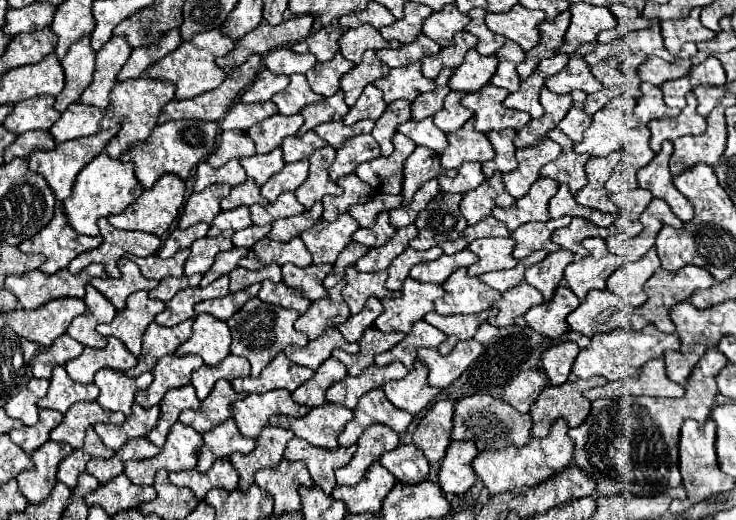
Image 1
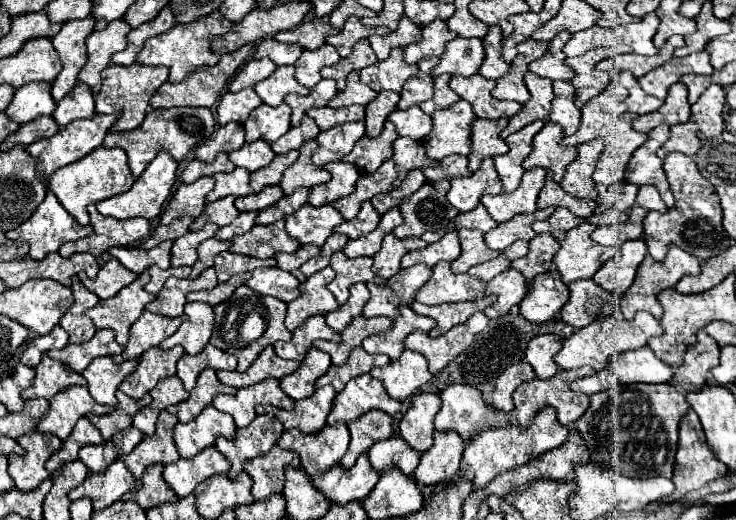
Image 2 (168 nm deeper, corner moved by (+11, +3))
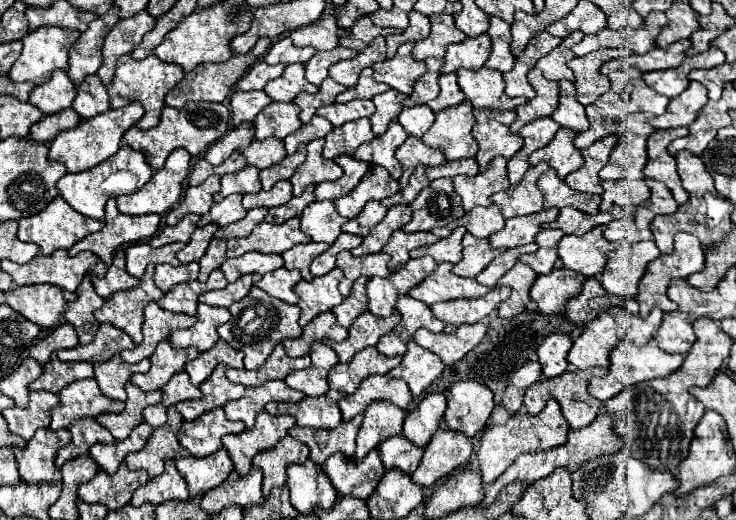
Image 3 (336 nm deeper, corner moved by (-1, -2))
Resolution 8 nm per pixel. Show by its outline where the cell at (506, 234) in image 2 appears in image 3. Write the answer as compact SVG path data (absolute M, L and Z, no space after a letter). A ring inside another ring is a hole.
M544 209L524 217L512 217L506 221L506 227L490 237L490 245L496 249L514 249L528 245L536 239L536 233L544 223L550 223L558 217L558 209Z

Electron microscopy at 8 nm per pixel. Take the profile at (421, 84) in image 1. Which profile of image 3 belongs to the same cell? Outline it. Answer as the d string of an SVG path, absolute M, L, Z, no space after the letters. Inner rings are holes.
M404 43L404 45L400 45L398 53L390 61L376 63L372 67L374 69L374 75L372 75L374 81L386 83L400 93L410 95L416 79L420 79L426 71L424 63L418 63L412 59L412 55L410 55L412 49L414 49L412 43Z

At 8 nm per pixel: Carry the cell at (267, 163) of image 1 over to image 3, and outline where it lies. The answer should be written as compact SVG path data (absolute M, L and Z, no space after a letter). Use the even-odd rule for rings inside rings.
M274 137L264 139L264 141L254 139L250 143L250 147L246 147L242 153L244 153L248 165L252 165L256 169L268 169L272 165L278 165L286 157L284 143L280 139L274 139Z

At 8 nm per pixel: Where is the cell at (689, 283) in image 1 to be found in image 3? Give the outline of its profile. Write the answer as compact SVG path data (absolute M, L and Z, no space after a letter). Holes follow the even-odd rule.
M676 233L674 251L670 255L660 255L656 261L650 261L648 269L646 269L646 275L640 281L640 291L636 295L636 301L640 305L640 317L646 317L652 307L660 307L664 313L676 311L678 307L666 295L668 285L676 279L686 279L690 273L696 273L700 269L704 269L704 251L702 251L700 241L696 237L692 237L690 233Z

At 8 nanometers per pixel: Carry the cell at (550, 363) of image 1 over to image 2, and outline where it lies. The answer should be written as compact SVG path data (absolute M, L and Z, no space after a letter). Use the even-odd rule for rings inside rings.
M558 334L536 336L528 342L524 358L534 368L538 378L552 378L558 372L554 356L560 348L562 348L562 338Z

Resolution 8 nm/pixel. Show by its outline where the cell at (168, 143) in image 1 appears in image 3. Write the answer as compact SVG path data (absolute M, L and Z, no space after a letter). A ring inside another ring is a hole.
M188 103L184 109L172 109L172 107L164 107L162 109L162 117L160 123L148 131L142 131L138 127L130 127L124 133L124 143L132 149L138 149L140 153L144 153L148 165L158 171L164 167L166 157L174 151L174 149L186 149L192 157L200 155L204 149L208 149L214 141L218 141L220 137L224 137L224 133L228 131L228 109L222 103Z

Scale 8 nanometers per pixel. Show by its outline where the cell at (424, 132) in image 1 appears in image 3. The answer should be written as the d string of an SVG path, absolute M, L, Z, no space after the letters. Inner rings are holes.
M416 105L416 107L406 107L398 121L400 125L414 137L422 137L432 125L434 125L434 113L428 109L428 105Z

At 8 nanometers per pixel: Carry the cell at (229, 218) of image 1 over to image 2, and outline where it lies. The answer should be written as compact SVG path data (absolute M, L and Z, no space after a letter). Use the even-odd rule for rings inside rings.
M226 196L226 198L220 198L216 202L210 202L206 204L204 212L190 224L190 230L198 230L202 228L206 222L214 222L218 226L226 226L230 224L240 212L236 210L234 206L234 198L232 196Z

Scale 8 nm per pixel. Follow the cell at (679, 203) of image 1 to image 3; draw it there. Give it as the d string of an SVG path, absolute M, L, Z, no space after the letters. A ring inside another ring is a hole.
M686 127L654 131L648 137L648 165L644 167L644 177L664 183L672 191L678 205L684 205L688 201L688 193L682 187L682 181L676 173L676 161L666 151L666 147L670 145L670 141L674 141L678 137L684 137L684 135L688 135Z

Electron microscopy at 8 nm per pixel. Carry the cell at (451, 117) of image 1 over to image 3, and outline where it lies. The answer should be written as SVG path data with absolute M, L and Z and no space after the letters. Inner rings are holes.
M448 73L448 75L440 75L440 95L434 101L428 101L428 107L434 113L438 113L444 109L456 107L462 101L464 101L464 93L456 83L456 73Z

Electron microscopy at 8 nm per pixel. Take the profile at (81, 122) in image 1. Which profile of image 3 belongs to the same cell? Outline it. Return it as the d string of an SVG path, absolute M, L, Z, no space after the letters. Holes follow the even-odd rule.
M96 75L86 77L78 85L78 95L72 101L72 109L82 117L82 119L92 119L104 111L110 109L108 103L108 91L102 85L102 81Z

